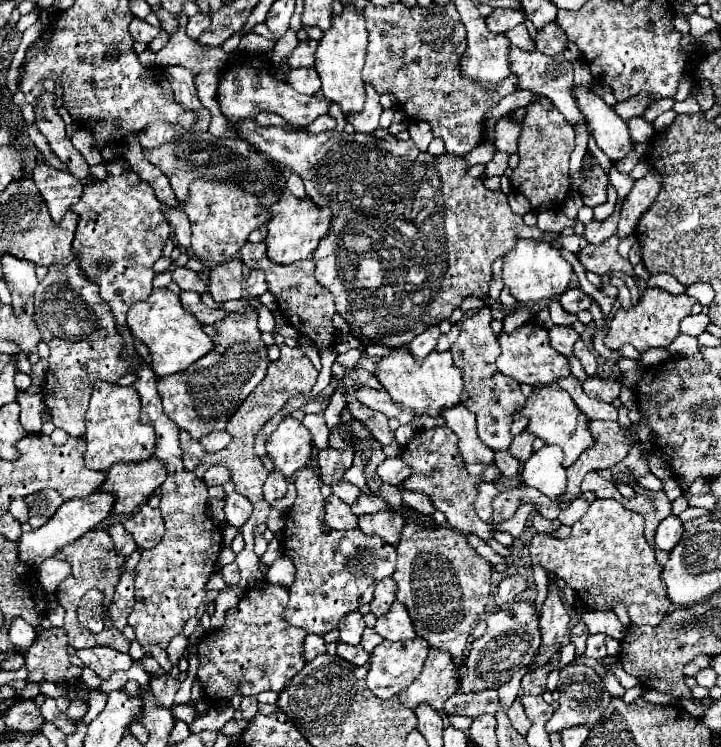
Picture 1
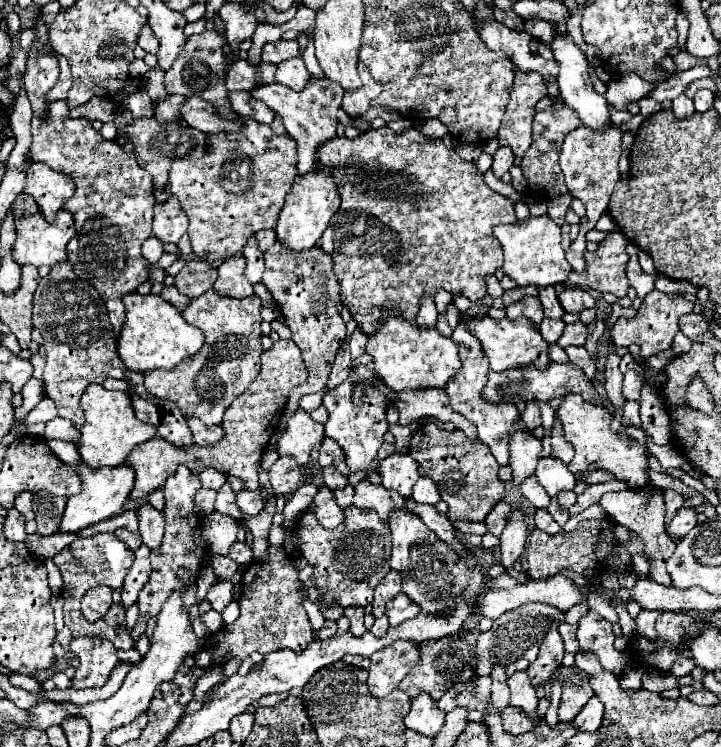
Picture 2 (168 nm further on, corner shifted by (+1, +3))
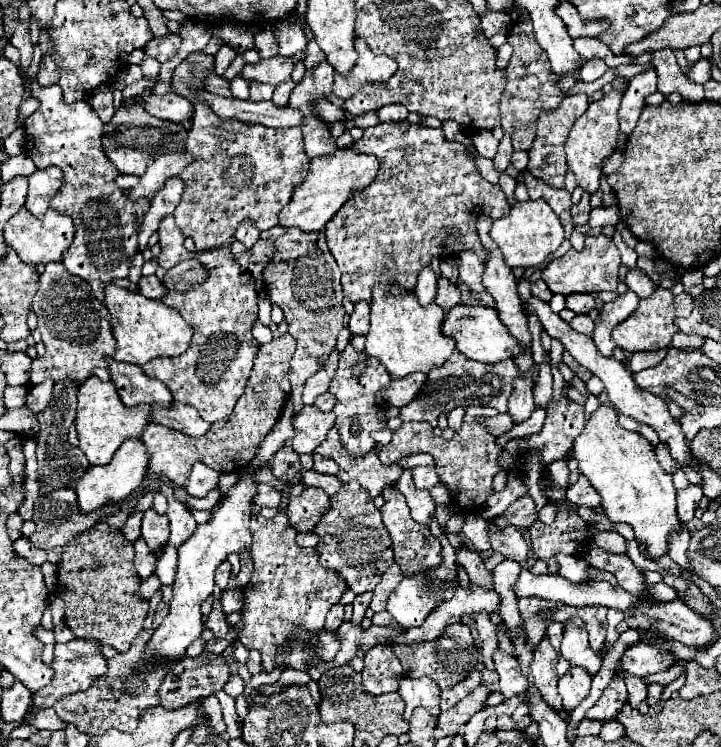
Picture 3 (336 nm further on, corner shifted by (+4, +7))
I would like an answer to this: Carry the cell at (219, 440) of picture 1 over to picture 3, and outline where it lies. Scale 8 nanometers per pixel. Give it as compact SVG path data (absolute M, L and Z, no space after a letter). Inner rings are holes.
M173 403L171 407L151 407L151 421L181 431L189 437L203 437L211 427L207 421L201 421L197 409L181 403Z

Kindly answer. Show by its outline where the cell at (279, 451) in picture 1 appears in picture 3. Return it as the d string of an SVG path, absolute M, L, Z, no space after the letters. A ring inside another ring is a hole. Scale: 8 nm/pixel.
M305 405L301 413L293 417L295 437L285 445L289 445L299 455L313 453L315 447L321 445L321 441L325 441L327 431L333 427L333 421L335 421L333 413L323 413L313 405Z

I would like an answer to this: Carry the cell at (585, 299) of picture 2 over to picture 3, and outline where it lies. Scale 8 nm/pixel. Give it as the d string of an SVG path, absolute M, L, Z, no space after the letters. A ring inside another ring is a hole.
M573 293L573 295L565 297L565 301L567 301L565 307L575 313L589 313L595 305L593 295L589 295L589 293Z

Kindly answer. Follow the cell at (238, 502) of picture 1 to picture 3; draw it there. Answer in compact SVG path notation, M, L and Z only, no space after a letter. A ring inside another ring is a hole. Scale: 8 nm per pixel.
M257 485L257 495L253 497L253 507L279 507L281 493L275 491L271 485Z

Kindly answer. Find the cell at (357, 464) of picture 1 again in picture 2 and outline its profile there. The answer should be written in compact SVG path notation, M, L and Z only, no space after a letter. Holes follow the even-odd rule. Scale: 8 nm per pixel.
M360 365L348 375L344 383L324 393L324 407L330 411L330 417L324 425L326 437L334 439L342 447L346 463L352 471L362 471L372 463L380 445L384 443L384 433L388 431L386 411L390 407L390 399L374 387L376 379L378 375L374 371Z

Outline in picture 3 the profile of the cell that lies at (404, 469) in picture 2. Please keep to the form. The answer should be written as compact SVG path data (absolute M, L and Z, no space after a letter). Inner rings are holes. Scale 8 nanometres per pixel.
M405 469L405 471L403 471L403 475L401 475L401 479L395 483L395 487L403 493L403 497L405 497L407 505L409 505L409 509L411 509L411 517L413 517L417 523L429 525L431 515L435 513L435 501L431 499L429 493L415 489L411 469Z

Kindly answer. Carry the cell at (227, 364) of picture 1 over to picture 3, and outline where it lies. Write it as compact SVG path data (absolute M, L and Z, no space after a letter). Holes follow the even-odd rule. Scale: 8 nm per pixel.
M165 215L161 219L161 225L159 225L159 245L161 245L161 253L157 257L159 265L169 269L173 265L177 265L179 261L185 261L185 259L197 259L201 265L205 265L209 269L209 279L197 287L197 289L191 289L191 291L185 291L185 293L179 293L179 291L169 291L167 297L163 297L163 303L173 307L175 311L181 313L181 317L193 327L195 335L191 339L191 345L189 349L179 355L179 357L157 357L153 361L149 361L143 371L149 379L159 379L163 381L169 391L173 393L173 399L179 401L179 403L187 403L187 405L193 405L199 415L207 421L207 423L215 423L219 419L225 419L231 415L237 399L241 397L243 389L245 389L245 383L249 379L249 373L253 369L253 361L257 357L257 349L259 349L259 343L255 341L251 329L253 325L257 323L257 291L255 291L255 285L253 281L249 283L241 283L239 279L239 265L235 263L233 259L233 253L229 251L229 247L219 247L215 251L203 251L203 253L191 253L183 247L183 233L179 231L179 227L175 225L175 217L173 215Z

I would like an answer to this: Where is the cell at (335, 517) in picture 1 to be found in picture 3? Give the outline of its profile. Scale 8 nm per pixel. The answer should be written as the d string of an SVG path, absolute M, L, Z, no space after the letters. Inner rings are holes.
M305 487L303 493L289 501L287 517L293 529L311 531L329 509L329 495L317 487Z

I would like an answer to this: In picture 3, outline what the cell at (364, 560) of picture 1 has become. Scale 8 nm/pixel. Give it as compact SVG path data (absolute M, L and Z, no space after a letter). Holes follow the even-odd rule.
M357 481L345 483L339 493L330 497L330 510L315 525L313 533L319 537L317 551L321 553L319 561L327 569L337 569L353 593L373 591L381 581L381 573L393 565L393 549L387 529L381 521L381 511L373 505L367 489Z

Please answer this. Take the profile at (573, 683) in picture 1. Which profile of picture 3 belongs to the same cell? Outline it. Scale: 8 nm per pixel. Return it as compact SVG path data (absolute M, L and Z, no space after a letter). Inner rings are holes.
M571 667L559 679L559 695L563 699L563 709L573 711L587 695L591 687L591 675L581 667Z

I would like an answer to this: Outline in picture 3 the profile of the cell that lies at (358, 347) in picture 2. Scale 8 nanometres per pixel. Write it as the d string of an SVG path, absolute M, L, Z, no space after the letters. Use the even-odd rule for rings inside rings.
M361 301L355 305L355 311L351 313L349 331L351 335L367 335L369 329L369 303Z

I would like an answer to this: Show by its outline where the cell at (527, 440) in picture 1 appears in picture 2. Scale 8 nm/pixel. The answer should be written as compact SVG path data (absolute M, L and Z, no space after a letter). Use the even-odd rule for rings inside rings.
M534 401L526 403L526 409L522 411L522 419L524 419L524 423L526 423L530 429L538 427L538 425L542 423L542 419L540 419L540 407L538 407Z

